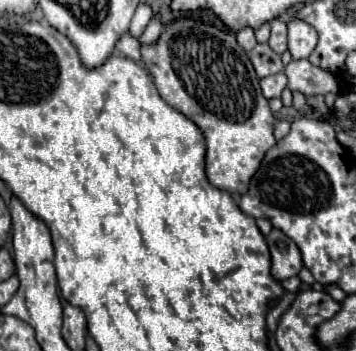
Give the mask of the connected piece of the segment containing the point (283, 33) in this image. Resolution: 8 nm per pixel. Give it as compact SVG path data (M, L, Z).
M279 19L271 21L271 37L269 37L269 47L275 53L283 53L287 49L287 25Z

